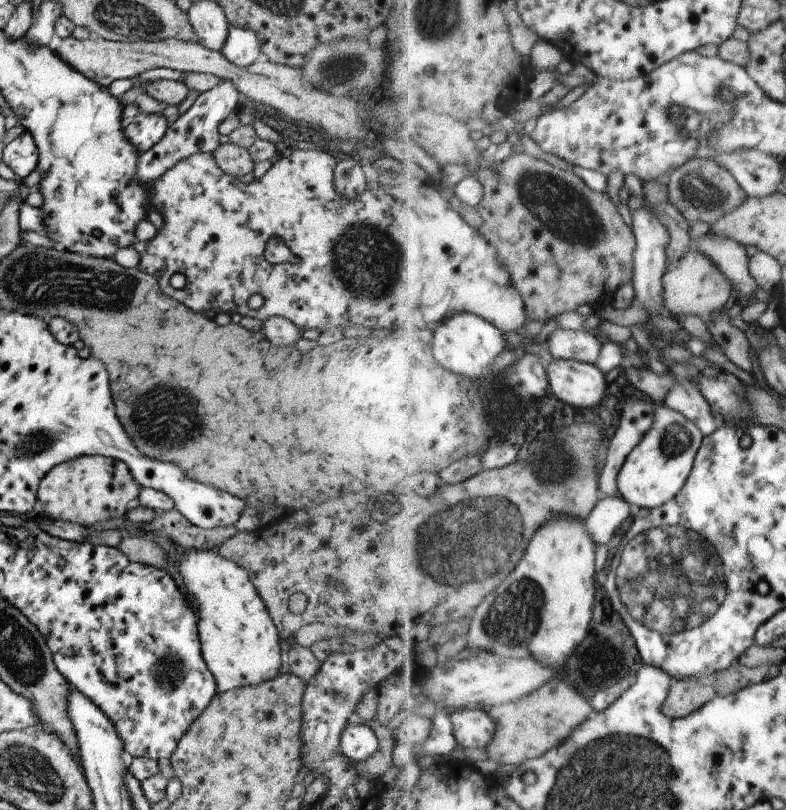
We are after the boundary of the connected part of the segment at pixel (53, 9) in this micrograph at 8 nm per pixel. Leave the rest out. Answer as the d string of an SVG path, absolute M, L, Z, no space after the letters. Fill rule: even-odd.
M53 1L36 2L30 27L23 38L36 45L47 45L53 38L53 22L62 15L60 6Z

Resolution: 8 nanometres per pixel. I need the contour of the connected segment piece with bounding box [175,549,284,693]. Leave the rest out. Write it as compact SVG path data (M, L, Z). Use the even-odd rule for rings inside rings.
M198 549L187 550L183 555L183 560L176 562L175 567L182 577L187 592L195 596L195 602L197 602L195 615L201 614L201 616L197 616L200 651L203 662L211 671L216 682L216 692L224 693L234 688L257 686L279 675L279 664L284 660L284 646L282 646L281 637L278 635L265 605L245 570L219 556L216 550Z

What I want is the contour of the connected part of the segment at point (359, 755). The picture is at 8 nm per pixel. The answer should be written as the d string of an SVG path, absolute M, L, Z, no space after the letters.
M347 724L343 732L340 732L339 748L349 761L359 763L375 756L380 744L379 739L367 725Z

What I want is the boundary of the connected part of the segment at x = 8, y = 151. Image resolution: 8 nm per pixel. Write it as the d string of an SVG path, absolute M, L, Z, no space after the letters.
M27 131L16 136L3 147L1 160L15 176L19 176L20 180L25 178L29 172L36 170L38 161L37 147L33 137Z

